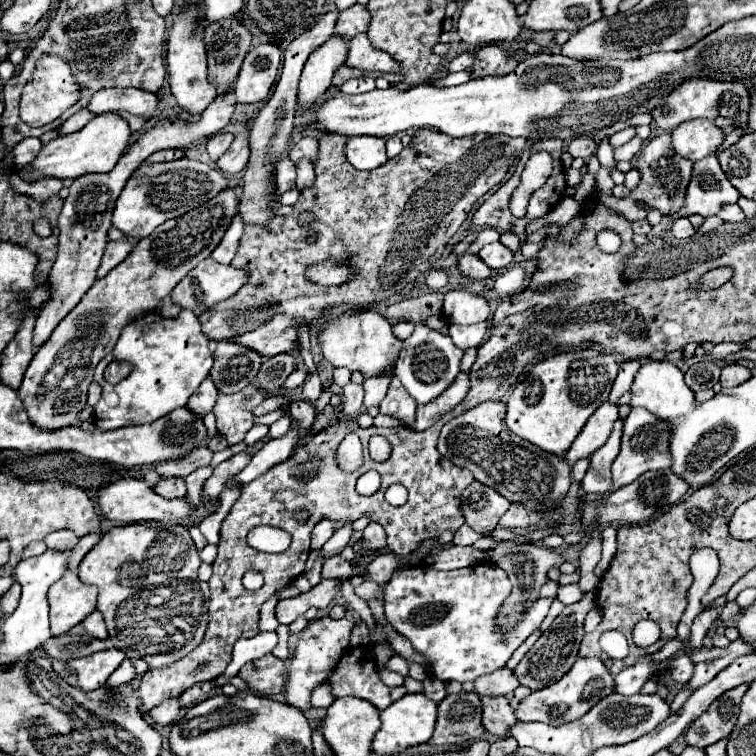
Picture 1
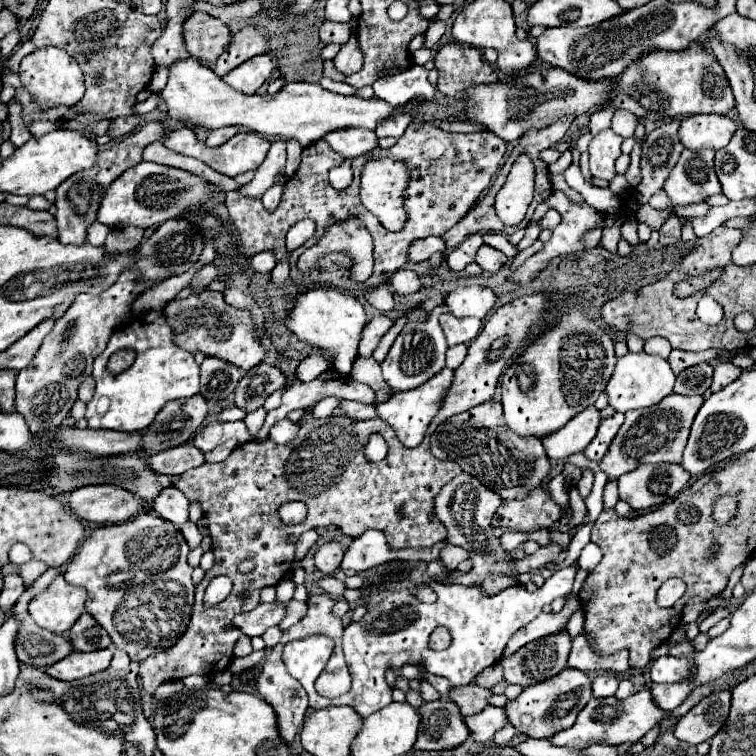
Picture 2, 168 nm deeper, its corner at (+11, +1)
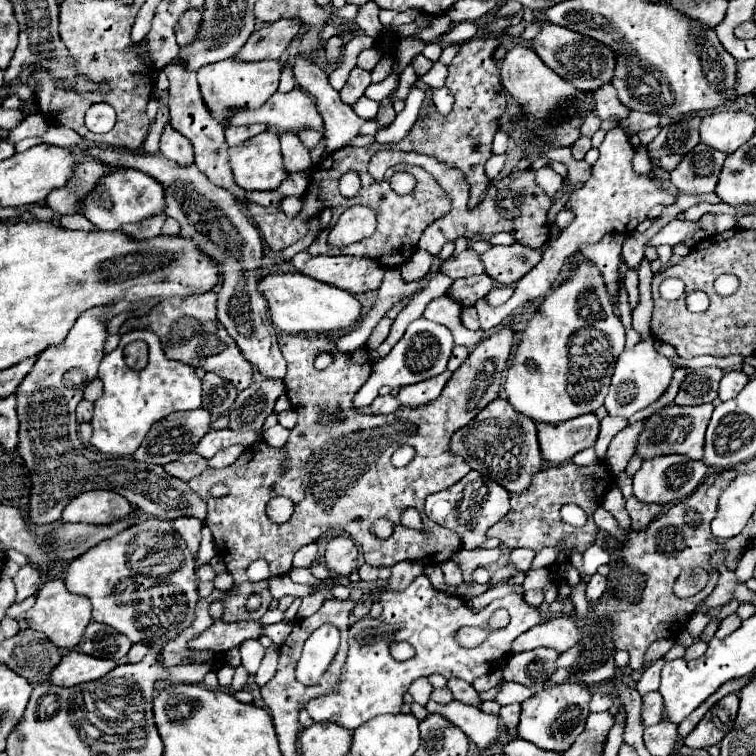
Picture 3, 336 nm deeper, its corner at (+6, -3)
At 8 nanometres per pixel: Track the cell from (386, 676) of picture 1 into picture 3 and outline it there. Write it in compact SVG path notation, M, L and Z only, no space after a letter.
M419 678L419 680L415 680L415 682L409 686L409 694L411 694L413 700L419 702L419 704L427 704L431 690L433 690L433 686L427 682L427 678Z

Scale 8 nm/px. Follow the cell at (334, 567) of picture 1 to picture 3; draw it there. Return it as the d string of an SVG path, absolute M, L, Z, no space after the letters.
M345 536L333 538L325 550L325 566L339 576L351 574L357 568L357 548L353 540Z

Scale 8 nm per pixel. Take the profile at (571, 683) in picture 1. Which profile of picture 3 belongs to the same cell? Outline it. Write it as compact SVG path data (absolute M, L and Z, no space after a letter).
M567 680L551 688L545 688L521 704L521 720L519 720L517 736L533 742L543 750L565 752L575 742L575 738L583 732L585 720L589 716L589 700L591 700L591 692L583 682Z

